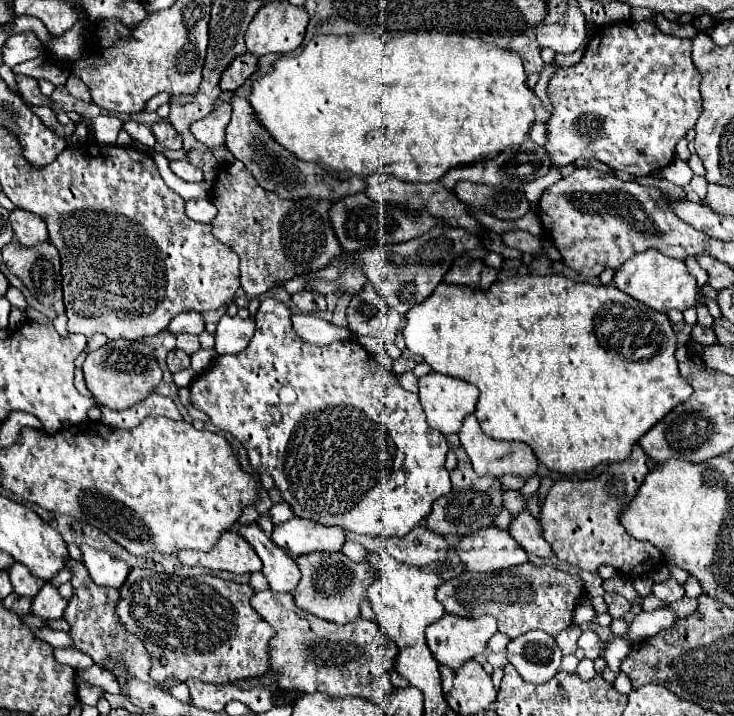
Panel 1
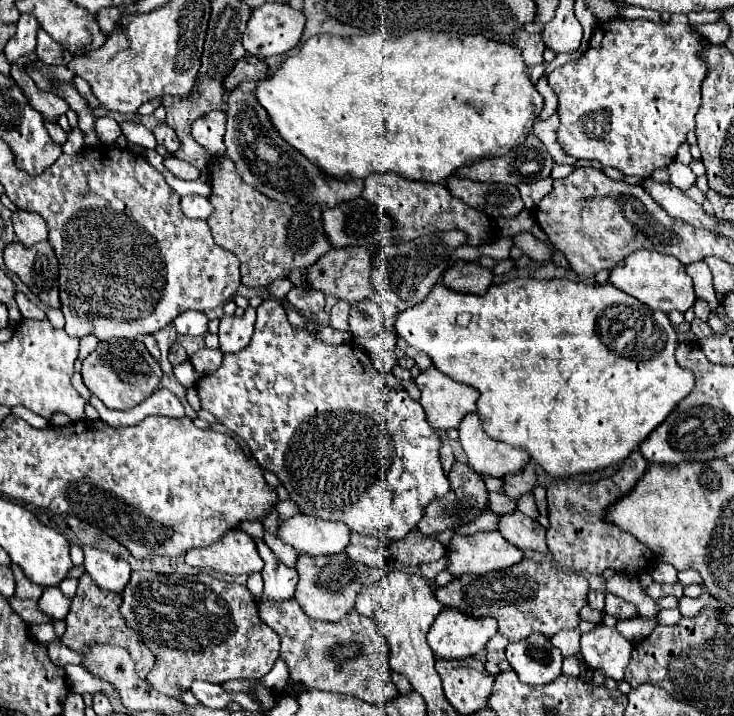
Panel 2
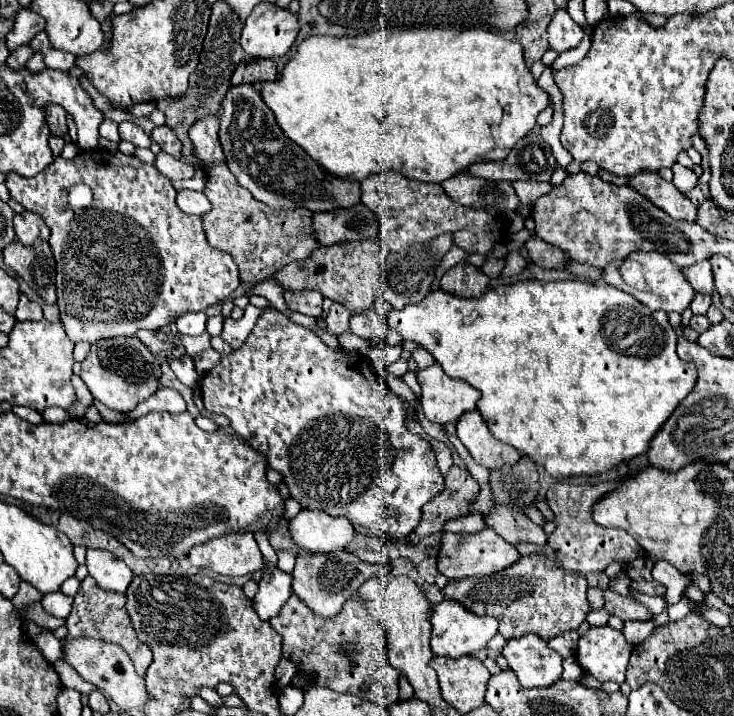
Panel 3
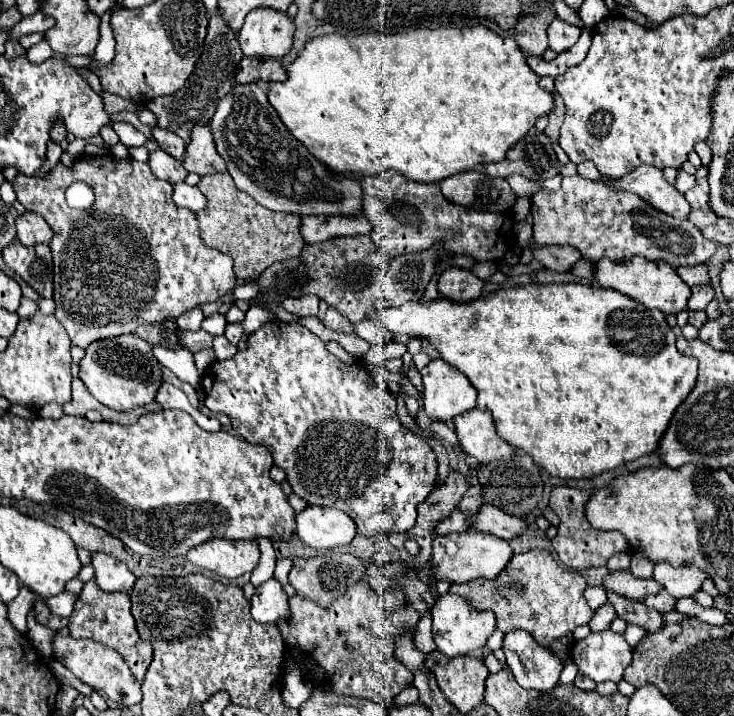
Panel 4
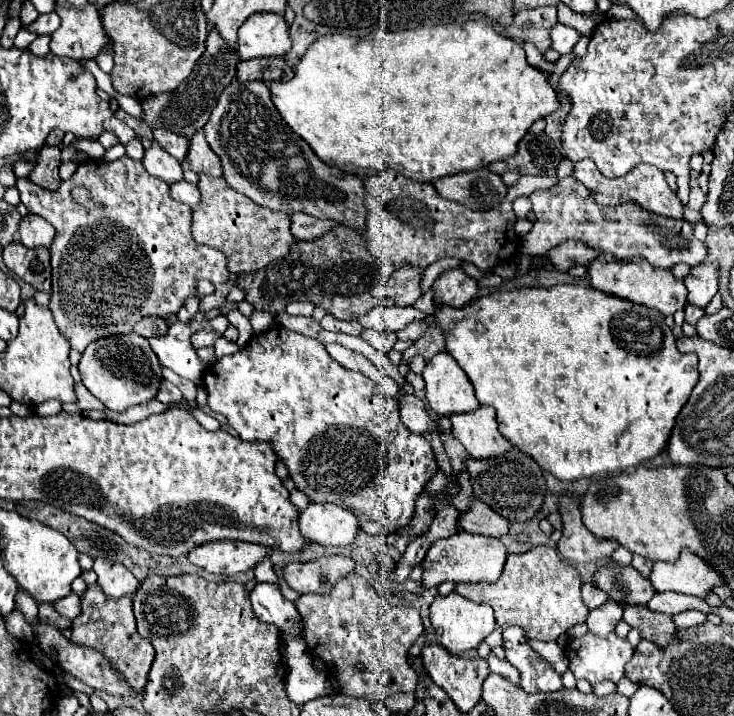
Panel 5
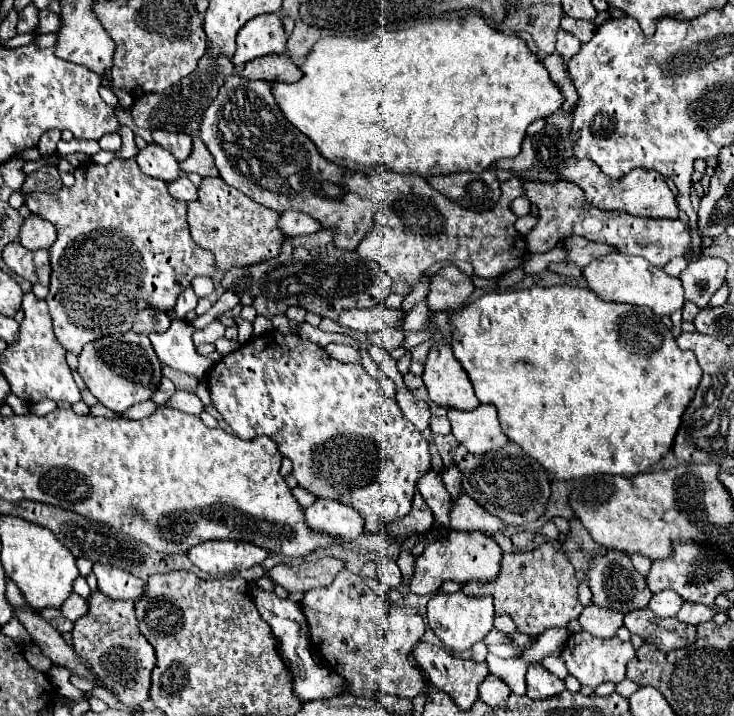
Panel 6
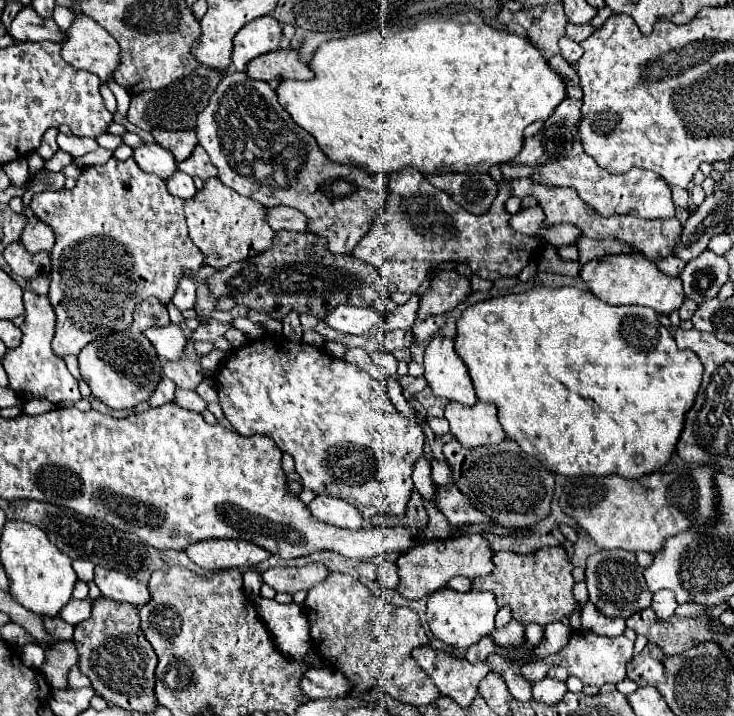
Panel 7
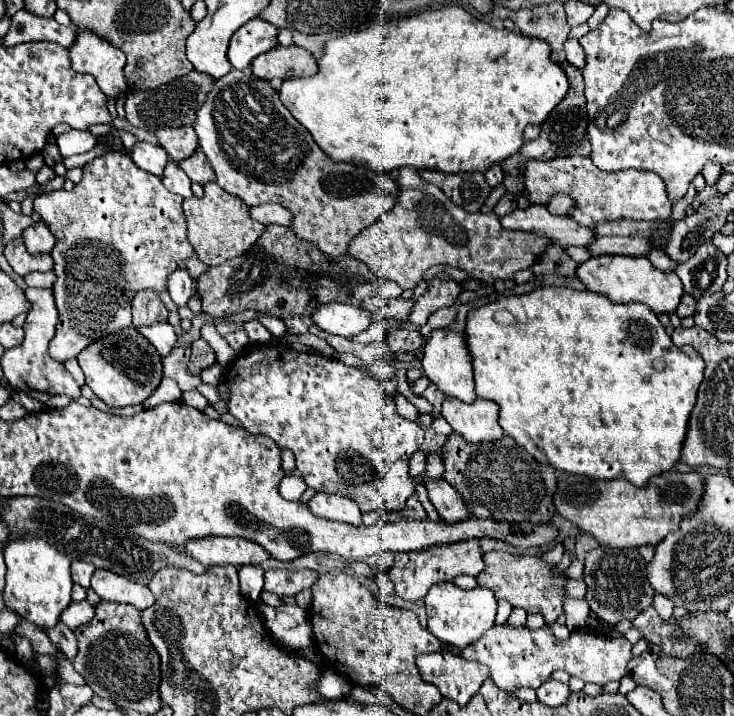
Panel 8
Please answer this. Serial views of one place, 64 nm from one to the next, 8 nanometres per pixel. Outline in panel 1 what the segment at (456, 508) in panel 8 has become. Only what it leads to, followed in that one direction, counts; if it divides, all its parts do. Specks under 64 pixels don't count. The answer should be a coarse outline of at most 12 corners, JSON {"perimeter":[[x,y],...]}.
{"perimeter":[[528,510],[514,516],[508,532],[528,554],[552,558],[538,520]]}

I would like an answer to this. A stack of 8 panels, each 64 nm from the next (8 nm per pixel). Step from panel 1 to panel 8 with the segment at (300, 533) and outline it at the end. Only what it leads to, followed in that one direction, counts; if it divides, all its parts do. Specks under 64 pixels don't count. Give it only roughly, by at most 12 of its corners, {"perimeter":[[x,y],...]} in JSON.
{"perimeter":[[316,492],[308,502],[320,518],[360,526],[350,498]]}

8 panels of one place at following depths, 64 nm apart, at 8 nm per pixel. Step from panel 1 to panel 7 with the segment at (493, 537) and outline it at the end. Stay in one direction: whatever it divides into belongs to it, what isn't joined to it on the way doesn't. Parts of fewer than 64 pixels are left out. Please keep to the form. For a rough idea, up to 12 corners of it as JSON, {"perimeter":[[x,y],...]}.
{"perimeter":[[480,534],[420,544],[398,558],[398,592],[424,598],[452,578],[492,572]]}

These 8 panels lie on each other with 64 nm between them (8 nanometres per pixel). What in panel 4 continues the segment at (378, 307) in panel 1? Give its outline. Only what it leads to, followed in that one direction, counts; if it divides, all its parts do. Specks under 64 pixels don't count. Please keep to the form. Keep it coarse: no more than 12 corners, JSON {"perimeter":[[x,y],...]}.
{"perimeter":[[370,316],[354,324],[354,334],[372,346],[392,340],[386,328],[372,324]]}

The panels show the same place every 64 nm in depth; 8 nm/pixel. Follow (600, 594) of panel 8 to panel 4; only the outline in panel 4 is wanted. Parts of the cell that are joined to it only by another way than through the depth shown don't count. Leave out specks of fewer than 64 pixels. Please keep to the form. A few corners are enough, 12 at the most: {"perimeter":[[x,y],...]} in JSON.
{"perimeter":[[628,570],[608,574],[604,588],[632,600],[660,594],[656,580]]}

